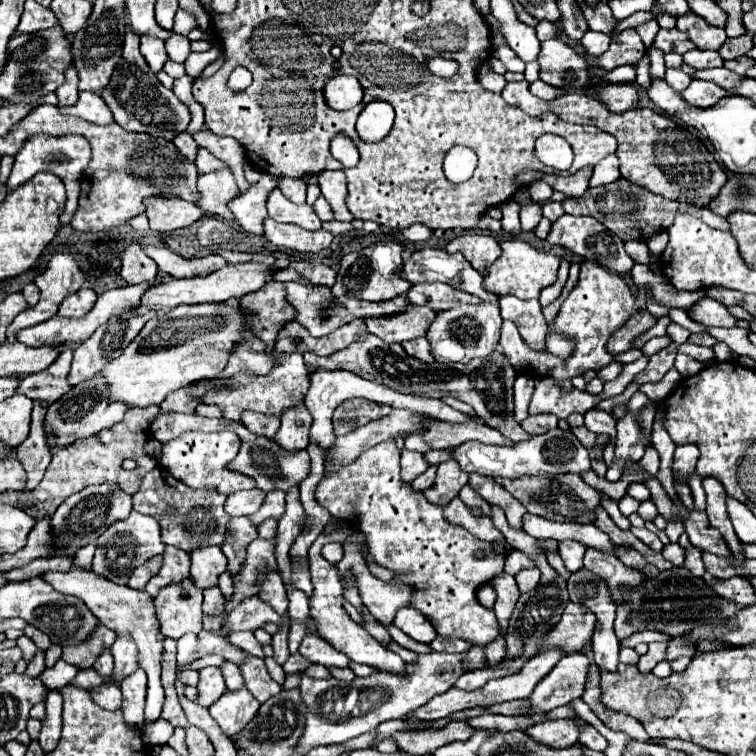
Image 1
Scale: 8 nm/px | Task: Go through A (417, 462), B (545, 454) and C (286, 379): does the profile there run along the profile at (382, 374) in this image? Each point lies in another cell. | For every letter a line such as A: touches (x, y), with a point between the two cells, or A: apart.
A: apart
B: touches (523, 440)
C: touches (304, 363)

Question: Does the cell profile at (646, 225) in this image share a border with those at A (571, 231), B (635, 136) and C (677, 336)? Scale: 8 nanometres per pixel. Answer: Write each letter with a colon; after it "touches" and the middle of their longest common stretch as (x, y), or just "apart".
A: touches (596, 221)
B: touches (651, 191)
C: apart

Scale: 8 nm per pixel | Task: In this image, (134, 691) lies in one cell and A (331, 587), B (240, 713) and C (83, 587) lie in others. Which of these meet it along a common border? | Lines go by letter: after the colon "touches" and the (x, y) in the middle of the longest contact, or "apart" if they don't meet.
A: apart
B: apart
C: touches (145, 692)

